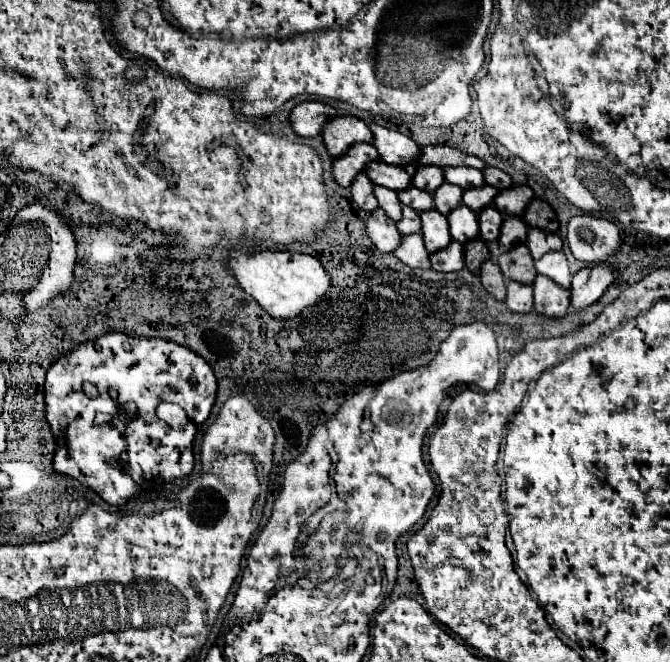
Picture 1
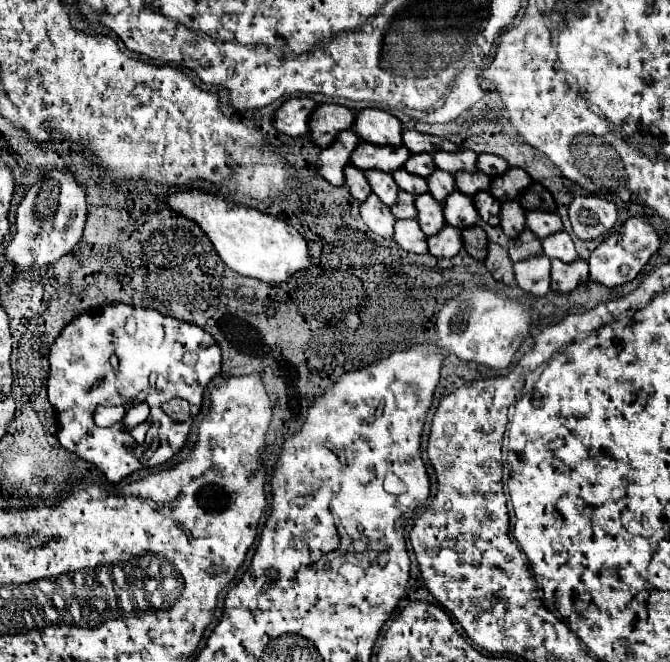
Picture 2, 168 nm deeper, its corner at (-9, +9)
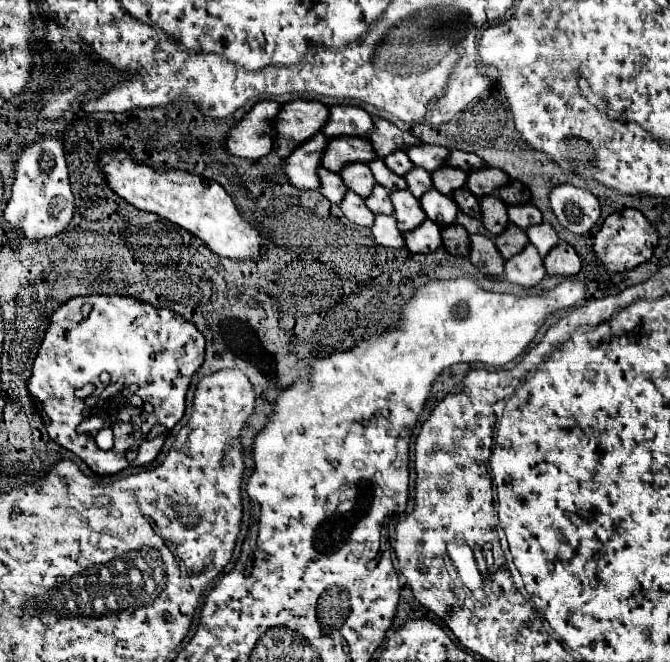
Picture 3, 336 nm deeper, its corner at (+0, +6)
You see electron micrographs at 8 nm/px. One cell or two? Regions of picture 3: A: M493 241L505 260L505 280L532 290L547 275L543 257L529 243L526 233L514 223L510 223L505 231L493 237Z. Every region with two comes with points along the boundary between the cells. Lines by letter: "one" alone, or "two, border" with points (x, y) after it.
A: two, border (528, 241), (519, 252), (505, 260)

